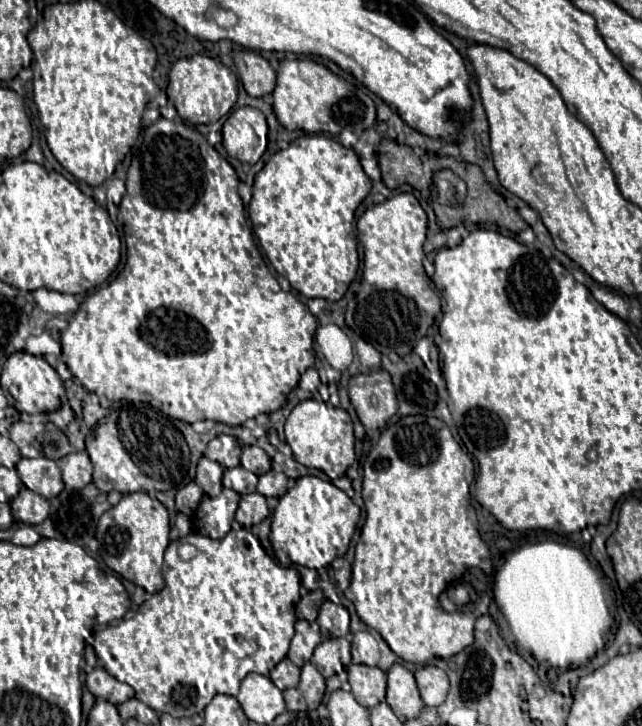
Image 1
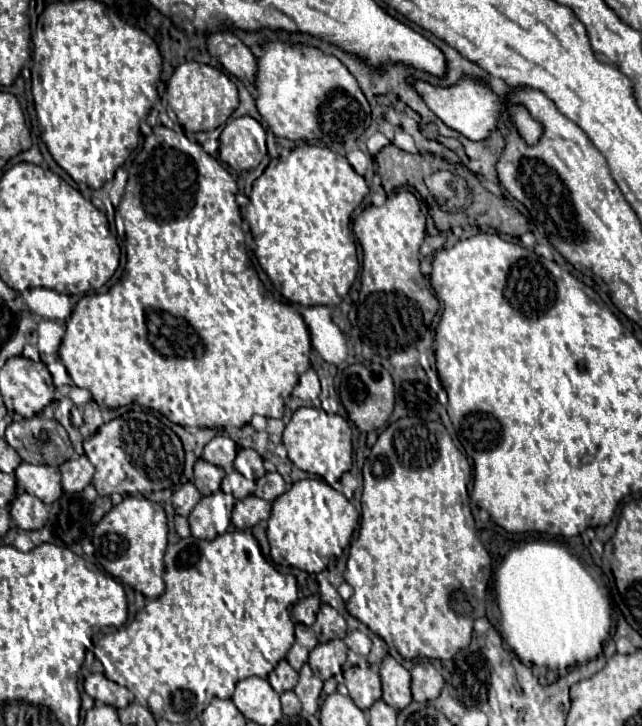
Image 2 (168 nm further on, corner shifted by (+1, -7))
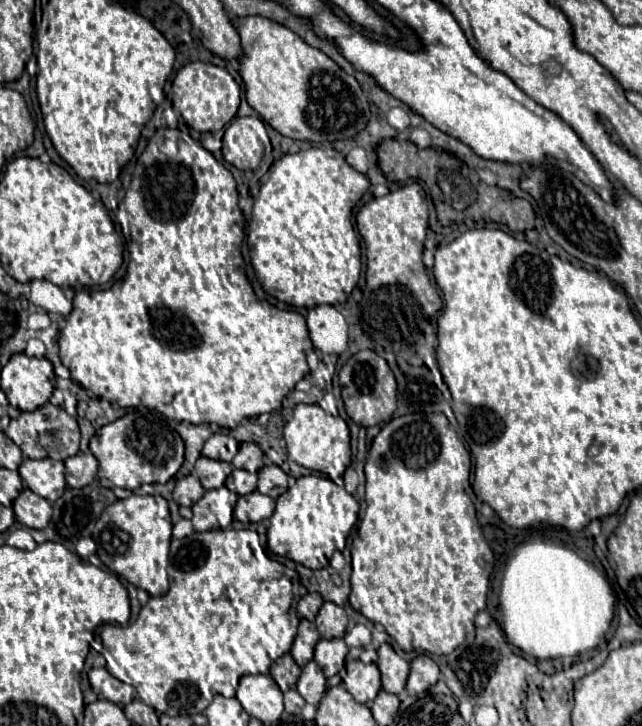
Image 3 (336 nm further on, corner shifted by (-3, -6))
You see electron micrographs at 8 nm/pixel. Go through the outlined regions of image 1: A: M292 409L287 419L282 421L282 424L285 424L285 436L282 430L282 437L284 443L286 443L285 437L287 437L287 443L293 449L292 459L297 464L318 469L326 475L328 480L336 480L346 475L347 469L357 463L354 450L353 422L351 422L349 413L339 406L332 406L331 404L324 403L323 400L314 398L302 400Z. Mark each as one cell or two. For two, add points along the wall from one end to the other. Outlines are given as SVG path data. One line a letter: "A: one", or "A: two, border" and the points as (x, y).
A: one

